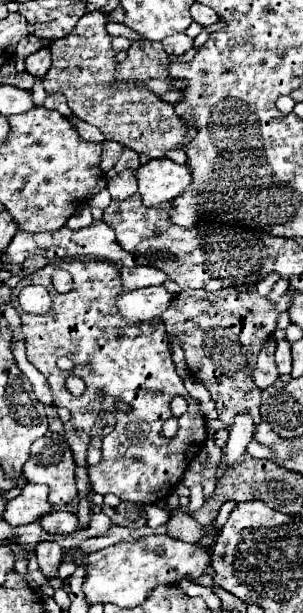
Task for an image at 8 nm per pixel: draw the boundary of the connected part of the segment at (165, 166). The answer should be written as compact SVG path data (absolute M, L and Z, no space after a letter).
M155 158L141 164L135 170L137 192L145 206L157 206L177 198L191 182L191 172L187 166L175 164L167 158Z

